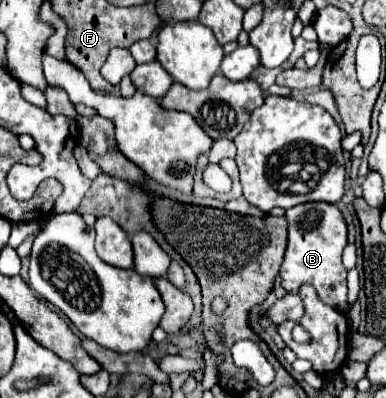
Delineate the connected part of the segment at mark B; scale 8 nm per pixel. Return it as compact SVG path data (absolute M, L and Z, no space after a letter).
M308 202L286 210L288 248L280 268L282 286L290 294L298 294L300 286L312 284L320 300L336 310L346 308L346 268L342 266L342 250L346 246L346 222L340 210L328 202Z

